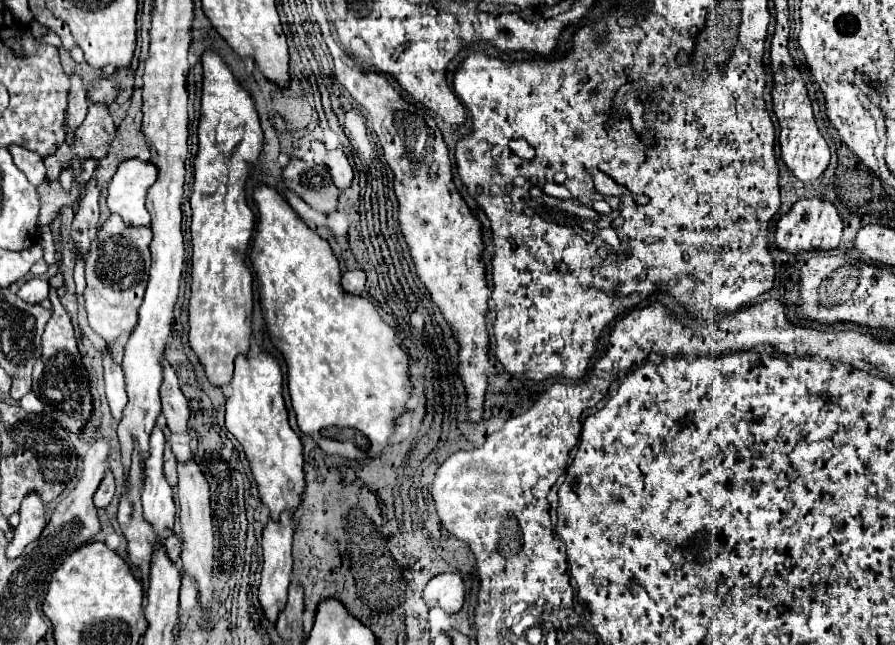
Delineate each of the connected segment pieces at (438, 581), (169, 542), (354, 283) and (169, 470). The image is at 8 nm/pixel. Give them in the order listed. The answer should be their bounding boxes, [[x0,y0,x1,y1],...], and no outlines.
[[422,573,464,613],[164,535,182,563],[342,269,366,293],[164,443,178,487]]

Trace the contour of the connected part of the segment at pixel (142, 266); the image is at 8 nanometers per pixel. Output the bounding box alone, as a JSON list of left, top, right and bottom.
[84,215,152,341]

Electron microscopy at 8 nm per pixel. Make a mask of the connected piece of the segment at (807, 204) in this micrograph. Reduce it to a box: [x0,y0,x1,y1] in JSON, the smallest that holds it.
[776,197,842,253]

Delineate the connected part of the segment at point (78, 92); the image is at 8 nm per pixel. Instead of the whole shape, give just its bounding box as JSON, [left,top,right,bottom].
[66,75,88,145]

